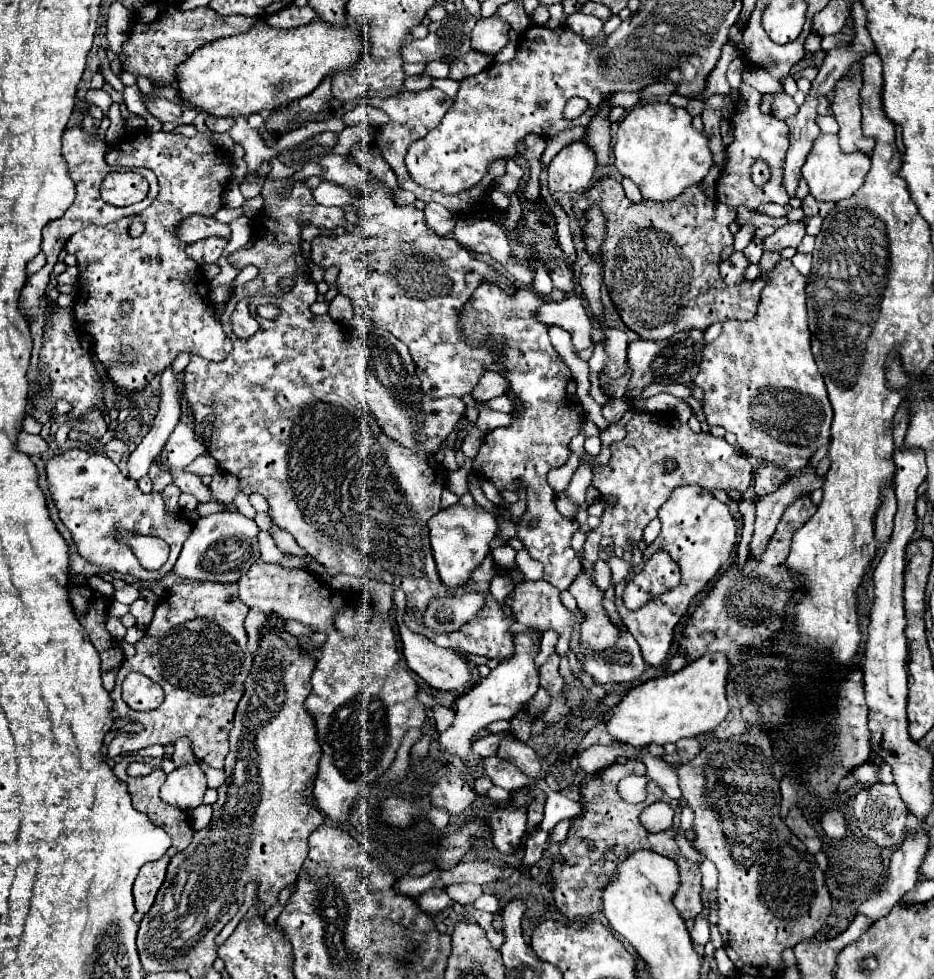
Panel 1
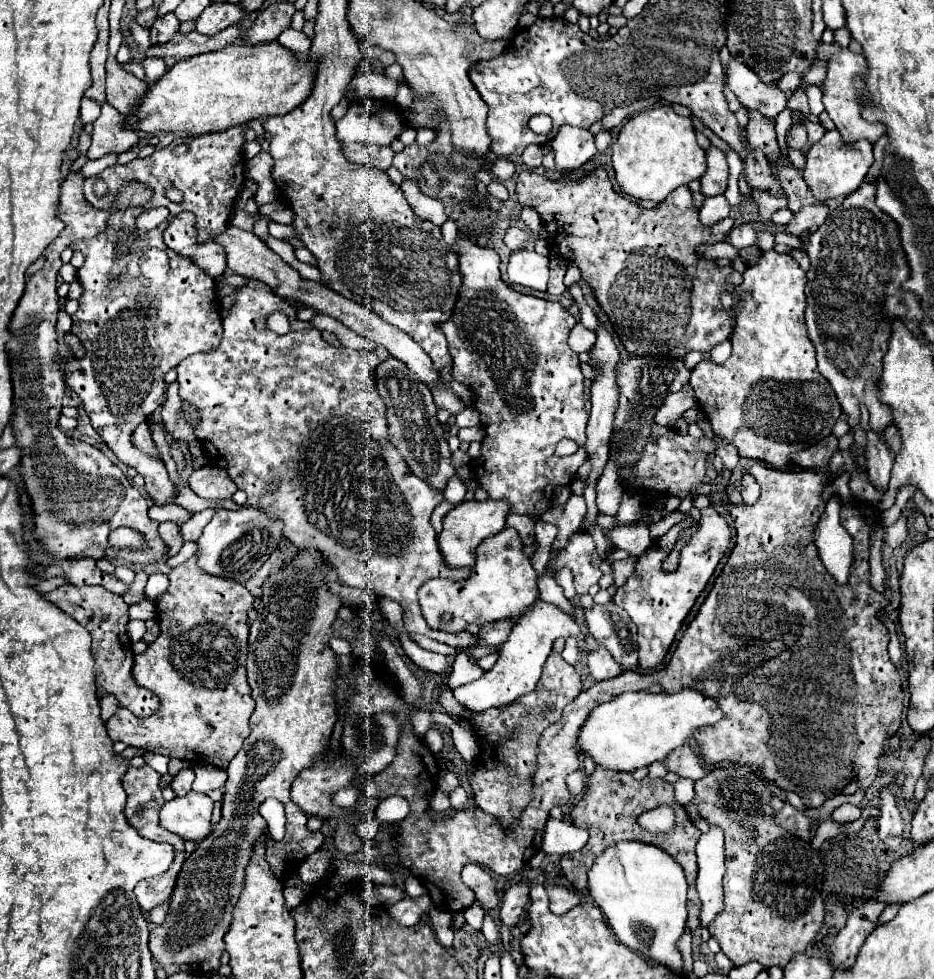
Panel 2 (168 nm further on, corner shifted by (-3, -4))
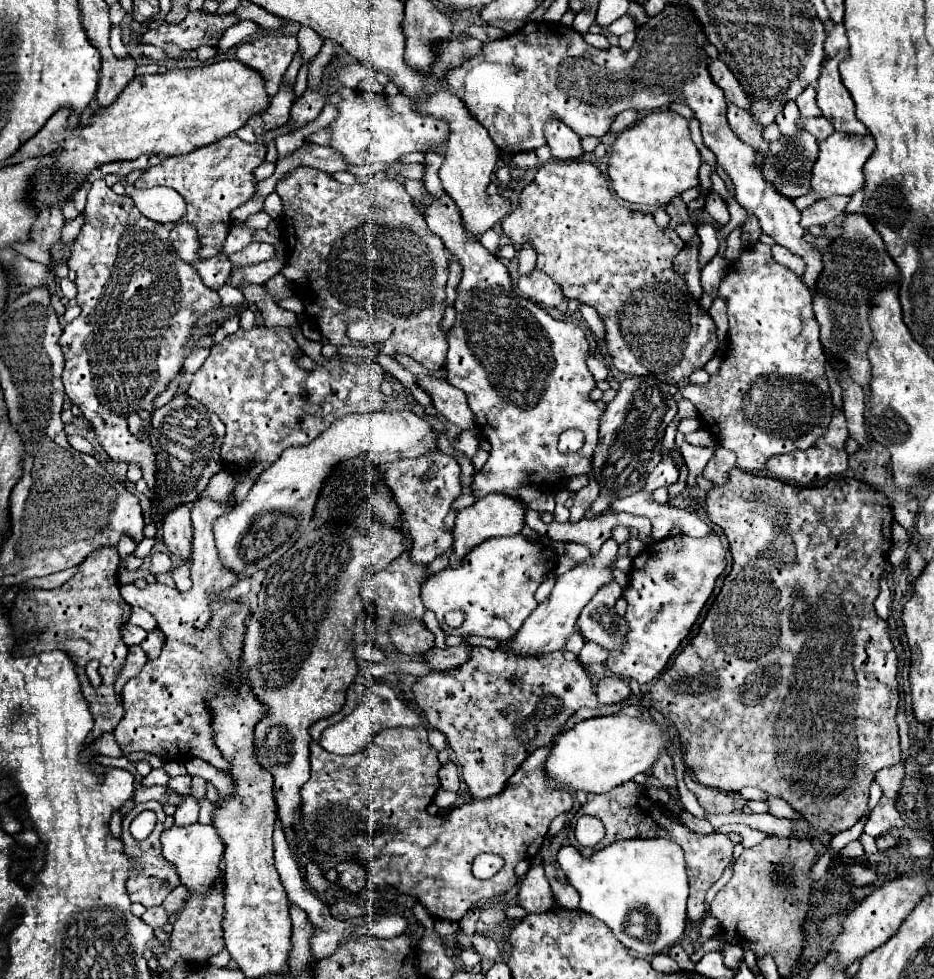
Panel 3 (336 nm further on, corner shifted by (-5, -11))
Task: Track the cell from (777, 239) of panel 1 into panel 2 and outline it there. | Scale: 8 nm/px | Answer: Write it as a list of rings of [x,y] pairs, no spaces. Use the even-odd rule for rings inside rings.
[[[823,203],[801,207],[801,209],[795,213],[795,217],[791,219],[791,223],[787,225],[787,233],[791,233],[791,235],[803,235],[805,229],[807,229],[807,231],[817,229],[819,225],[825,223],[827,213],[829,213],[829,209],[827,209],[827,205],[823,205]]]

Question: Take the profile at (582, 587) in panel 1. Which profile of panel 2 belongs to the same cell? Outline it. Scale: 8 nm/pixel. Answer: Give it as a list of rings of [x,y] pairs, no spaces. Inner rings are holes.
[[[597,647],[595,651],[591,651],[587,655],[587,665],[589,665],[589,673],[595,681],[613,679],[623,673],[623,667],[617,665],[615,659],[603,647]]]

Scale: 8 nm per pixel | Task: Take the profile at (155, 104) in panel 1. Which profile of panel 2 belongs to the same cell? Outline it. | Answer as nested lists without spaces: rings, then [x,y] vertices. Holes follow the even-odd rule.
[[[113,55],[107,57],[107,103],[115,107],[121,115],[133,111],[139,99],[145,95],[147,83],[137,79],[133,73],[125,71]]]

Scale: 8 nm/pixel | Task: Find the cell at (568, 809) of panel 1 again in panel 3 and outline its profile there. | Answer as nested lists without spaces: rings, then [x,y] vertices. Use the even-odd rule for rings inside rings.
[[[621,840],[605,846],[589,860],[573,846],[561,846],[557,862],[579,892],[579,908],[605,922],[615,938],[637,956],[653,956],[677,944],[685,930],[689,884],[683,850],[671,840]]]

